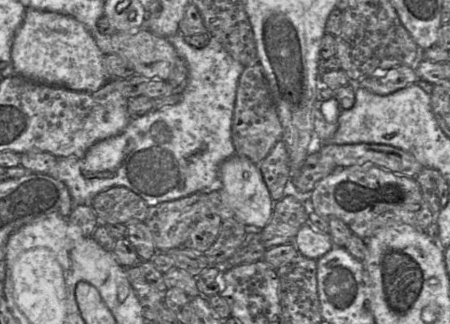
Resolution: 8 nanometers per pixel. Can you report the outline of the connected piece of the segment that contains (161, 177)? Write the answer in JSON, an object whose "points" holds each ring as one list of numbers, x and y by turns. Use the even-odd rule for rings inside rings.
{"points":[[181,33,167,39,188,67,188,83,181,93,180,101,132,117,120,134,95,143,82,157,58,158,54,173,50,176,67,186,74,205,90,205,97,194,117,186,128,188,139,195,149,207,187,197,215,185,219,180,220,165,236,154,232,141,232,123,238,81,245,67,213,36,209,37,208,44,202,49,189,45]]}

